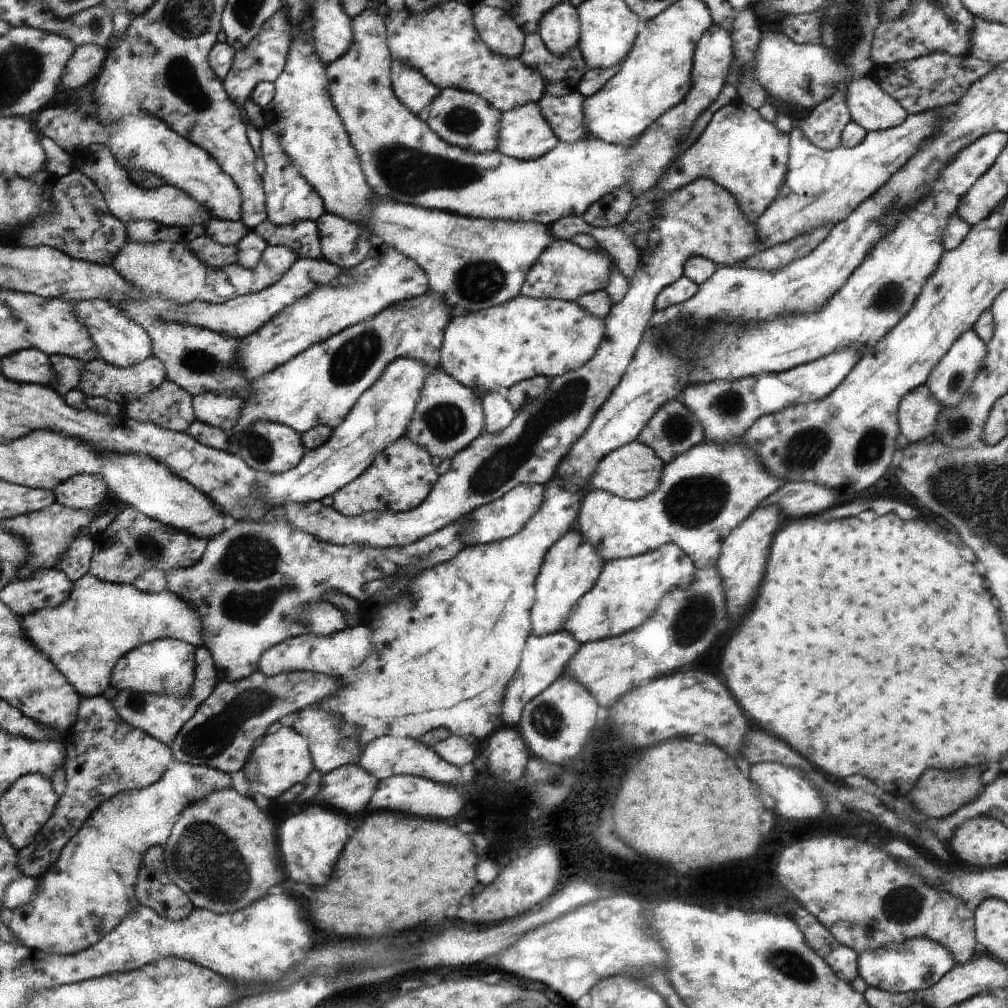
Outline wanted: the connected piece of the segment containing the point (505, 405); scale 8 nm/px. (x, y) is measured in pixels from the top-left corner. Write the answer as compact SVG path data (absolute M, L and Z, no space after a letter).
M486 392L483 395L482 406L485 406L486 432L490 434L500 433L508 425L512 424L517 416L505 392Z

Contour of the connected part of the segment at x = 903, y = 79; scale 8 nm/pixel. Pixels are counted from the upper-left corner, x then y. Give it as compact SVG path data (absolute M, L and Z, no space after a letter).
M933 52L909 61L883 66L873 78L886 94L897 99L910 115L915 115L932 109L942 109L946 105L955 103L977 80L984 78L994 69L994 64L980 60L972 54L954 56Z

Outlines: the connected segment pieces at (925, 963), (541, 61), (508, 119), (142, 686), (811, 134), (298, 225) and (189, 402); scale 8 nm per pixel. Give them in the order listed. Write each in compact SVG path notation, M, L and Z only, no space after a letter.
M917 938L898 947L887 947L859 954L859 976L869 987L894 993L914 993L936 985L954 968L953 954L941 944L930 939Z
M538 32L525 34L521 60L536 69L546 81L545 92L555 97L577 92L588 66L581 50L576 48L565 55L550 52Z
M529 102L502 114L498 152L529 161L544 157L558 146L558 134L538 103Z
M175 638L158 639L126 653L118 663L118 670L109 677L118 691L133 690L137 693L181 695L187 693L195 680L196 647Z
M834 91L830 98L817 104L811 109L808 118L804 118L799 122L800 130L818 147L831 151L841 145L841 134L845 130L845 126L853 120L848 105L848 94L845 91Z
M266 220L256 231L270 245L290 247L297 258L322 257L320 231L314 221L298 221L278 226Z
M168 379L158 390L127 403L123 414L179 433L186 433L192 421L197 420L193 396Z

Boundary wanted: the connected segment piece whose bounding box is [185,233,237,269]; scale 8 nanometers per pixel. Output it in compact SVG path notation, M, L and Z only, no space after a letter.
M208 233L185 244L207 267L222 269L237 262L237 246L222 245Z

